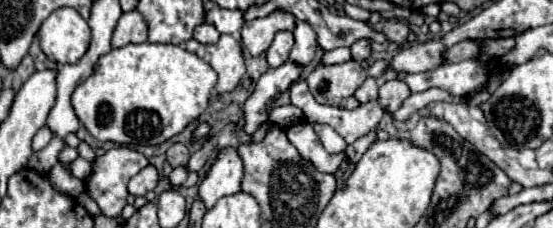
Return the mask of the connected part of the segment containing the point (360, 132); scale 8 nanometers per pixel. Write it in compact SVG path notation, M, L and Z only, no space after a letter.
M297 81L291 85L291 103L303 111L305 120L309 123L326 123L331 125L347 143L363 137L367 131L377 129L383 109L377 101L369 101L349 111L343 107L319 105L307 89L305 81Z

